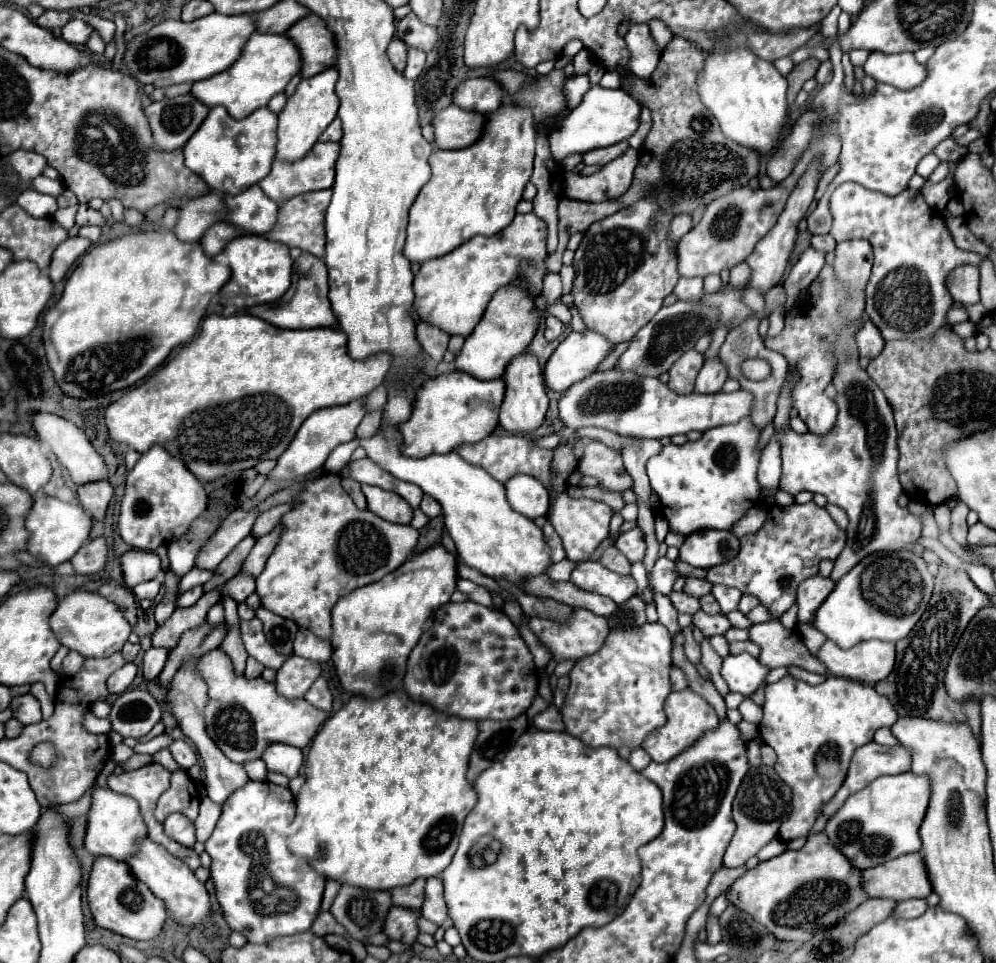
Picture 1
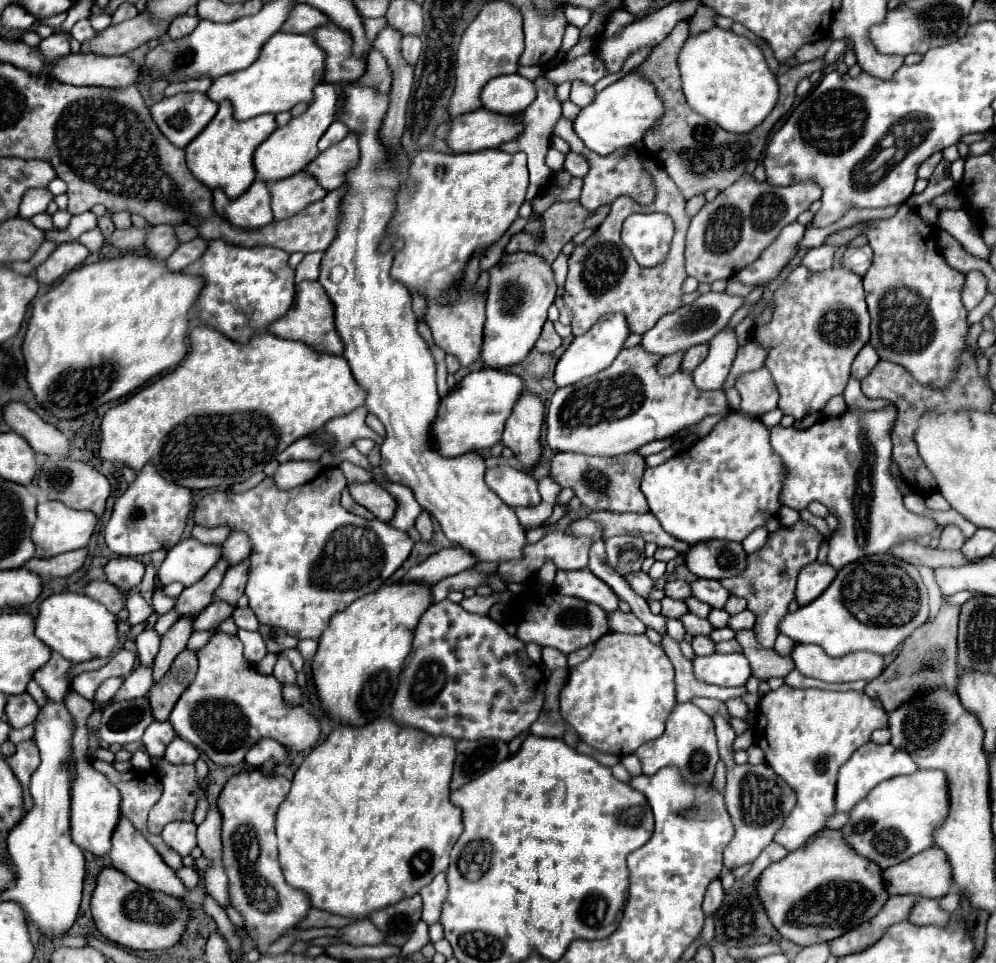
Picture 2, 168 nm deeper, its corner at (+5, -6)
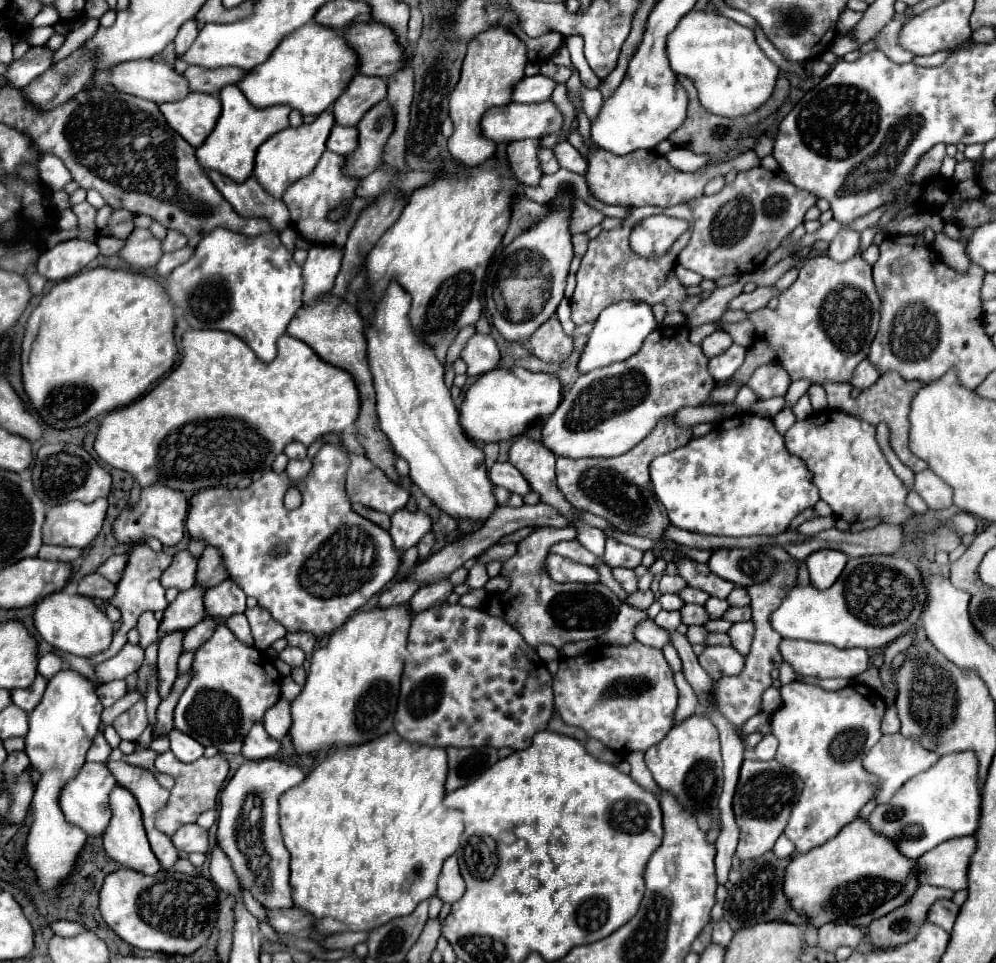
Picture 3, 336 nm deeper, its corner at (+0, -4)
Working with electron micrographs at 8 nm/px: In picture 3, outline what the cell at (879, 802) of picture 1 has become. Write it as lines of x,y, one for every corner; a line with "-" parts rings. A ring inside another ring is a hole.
952,753
950,757
940,757
940,761
928,771
906,781
892,797
892,803
878,805
870,813
870,829
892,839
898,851
908,859
922,857
942,841
972,835
980,817
976,773
978,767
974,753

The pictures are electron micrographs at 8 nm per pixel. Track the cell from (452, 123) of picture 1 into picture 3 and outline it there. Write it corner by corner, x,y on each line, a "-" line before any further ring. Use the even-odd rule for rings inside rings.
542,101
542,103
532,103
532,105
510,103
504,107
488,109
480,121
480,129
482,129
482,135
494,143
510,143
516,139
540,139
544,135
558,133
562,127
562,121
564,117
552,101

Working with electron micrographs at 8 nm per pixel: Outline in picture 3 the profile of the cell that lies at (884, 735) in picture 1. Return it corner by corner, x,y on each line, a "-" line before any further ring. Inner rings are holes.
890,701
888,709
886,709
886,715
882,719
882,733
890,735
890,733
898,733
898,731
900,731
900,721
898,721
898,715
896,715
894,701

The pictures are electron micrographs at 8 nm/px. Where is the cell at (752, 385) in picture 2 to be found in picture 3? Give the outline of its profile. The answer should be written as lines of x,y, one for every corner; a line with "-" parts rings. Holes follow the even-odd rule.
762,365
758,367
752,377
748,379
748,387
758,395
758,399
770,399
770,397
782,397
790,387
790,377
784,373
780,365

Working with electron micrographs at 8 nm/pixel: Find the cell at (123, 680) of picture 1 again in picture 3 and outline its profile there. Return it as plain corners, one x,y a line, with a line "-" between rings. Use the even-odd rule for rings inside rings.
110,681
96,689
96,695
104,707
114,705
126,693
126,681

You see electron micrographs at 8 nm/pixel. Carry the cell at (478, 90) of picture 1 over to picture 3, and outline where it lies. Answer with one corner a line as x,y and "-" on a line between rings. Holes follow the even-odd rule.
544,75
522,77
518,85
512,87
512,101
514,103
542,103
550,99
556,83

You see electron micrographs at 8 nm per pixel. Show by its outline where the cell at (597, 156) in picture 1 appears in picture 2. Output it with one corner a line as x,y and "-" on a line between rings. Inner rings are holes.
573,151
567,153
565,157
565,171
571,173
571,177
585,177
587,171
589,171
589,165
587,165
587,159
583,155
577,155

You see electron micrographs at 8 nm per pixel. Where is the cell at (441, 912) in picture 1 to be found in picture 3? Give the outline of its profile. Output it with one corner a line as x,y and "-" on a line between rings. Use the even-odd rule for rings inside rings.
456,855
448,857
442,873
438,877
438,889
436,889
436,897
442,899
442,903
454,903
464,895
464,879
460,877
458,871
458,861

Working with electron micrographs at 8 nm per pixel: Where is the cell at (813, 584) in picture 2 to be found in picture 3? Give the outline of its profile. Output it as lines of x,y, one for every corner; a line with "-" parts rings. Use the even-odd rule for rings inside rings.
822,549
818,553
812,553
806,559
808,571
810,571
810,583
816,589
828,589
842,573
848,557
834,551
834,549

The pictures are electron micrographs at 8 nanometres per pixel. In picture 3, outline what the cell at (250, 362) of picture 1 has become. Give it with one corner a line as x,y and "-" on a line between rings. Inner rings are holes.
206,329
186,331
182,335
182,347
184,347
184,357
182,357
180,365
162,383
158,383
148,395
142,395
138,401
134,401
134,403
130,403
126,407
118,407
118,409
110,411
104,417
104,421
100,425
100,431
98,431
98,437
94,441
94,451
98,453
98,457
106,465
122,469
122,471
128,471
142,487
152,485
154,481
158,481
162,485
168,485
172,489
178,489
178,491
200,491
200,489
206,489
206,487
232,485
236,479
246,477
248,473
266,471
274,463
276,455
280,455
288,443
300,441
304,445
310,445
320,435
342,433
342,431
350,429
354,425
354,421
358,421
358,415
360,415
360,393
358,393
356,383
350,377
350,373
340,369
340,367
334,367
330,363
326,365
326,361
322,361
304,341
298,341
298,339
290,337
290,335
282,335
278,339
278,355
276,355
276,359
272,363
260,361
254,355
254,351
244,341
240,341
232,333
224,333
224,331
206,331

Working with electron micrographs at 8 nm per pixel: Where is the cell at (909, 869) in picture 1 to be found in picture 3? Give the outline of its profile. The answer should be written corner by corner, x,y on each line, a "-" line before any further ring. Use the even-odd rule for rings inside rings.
972,835
968,837
956,837
950,841
944,841
942,845
930,849
918,859
918,883
920,885
934,885
934,887
946,887
950,891
966,889
966,871
970,855
976,849
976,841

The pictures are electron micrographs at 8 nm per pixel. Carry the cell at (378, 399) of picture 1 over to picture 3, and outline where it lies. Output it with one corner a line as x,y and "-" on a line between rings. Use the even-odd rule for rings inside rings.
324,445
320,449
320,453
314,457
314,467
310,471
310,475
306,479
302,479
300,483
296,483
296,487
300,489
302,493
302,505
298,509
286,509
284,507
284,493
288,491
288,487
292,483
288,483
288,477
284,473
274,473
274,471
268,471
266,475
262,475
258,481
254,481
250,487
246,489
226,489
226,487
214,487
214,489
202,489
198,491
192,501
190,501
190,511
188,511
188,519
186,519
186,529
188,533
192,535
192,539
204,539
206,545
214,545
222,551
222,557
224,557
224,565
228,569
228,575
230,579
234,579
246,595
254,597
258,601
260,607
264,609
272,609
272,615
286,627
286,631
294,633
294,631
308,631
312,635
316,635
318,639
324,639
328,637
332,631
336,631
356,609
360,609
372,595
376,595
378,591
382,591
398,573
400,569
400,563
402,563
402,551
396,549
392,545
392,537
386,529
378,527
376,523
360,517
358,513
352,511
350,507
350,499
346,495
346,471
348,471
348,455
346,451
340,447
340,445

